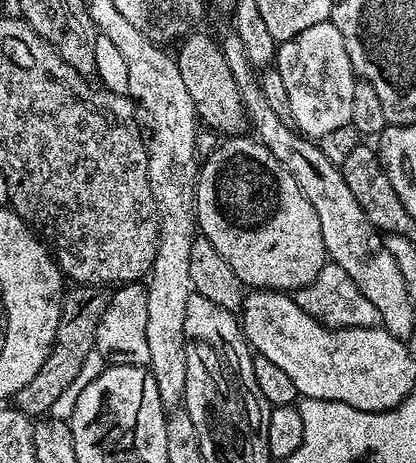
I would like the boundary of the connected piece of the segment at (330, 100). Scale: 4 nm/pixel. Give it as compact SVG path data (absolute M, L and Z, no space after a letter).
M331 20L318 22L296 37L279 42L274 69L280 73L286 85L295 128L305 137L319 139L351 122L354 87L358 78L352 69L346 43Z

